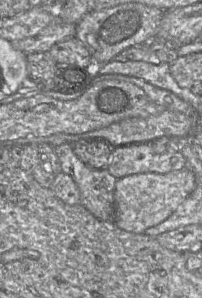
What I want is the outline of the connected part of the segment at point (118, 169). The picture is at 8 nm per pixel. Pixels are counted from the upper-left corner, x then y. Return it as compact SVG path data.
M151 143L115 147L107 166L107 170L117 180L133 174L166 174L184 168L186 160L181 151L158 154Z

